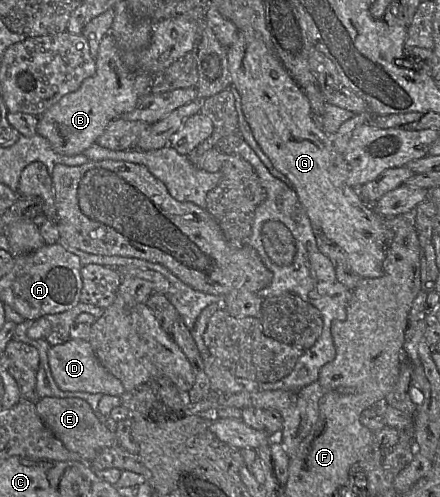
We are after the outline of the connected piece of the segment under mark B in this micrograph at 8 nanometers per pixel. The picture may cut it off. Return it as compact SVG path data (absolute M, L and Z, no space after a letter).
M109 33L100 42L95 62L93 76L86 78L76 91L63 96L38 117L36 134L47 139L62 155L83 154L96 143L111 121L132 111L140 96L144 95L137 92L135 72L125 66L119 47Z

